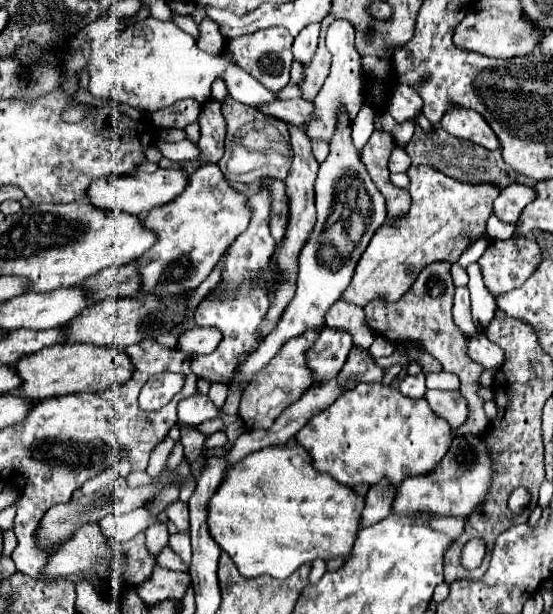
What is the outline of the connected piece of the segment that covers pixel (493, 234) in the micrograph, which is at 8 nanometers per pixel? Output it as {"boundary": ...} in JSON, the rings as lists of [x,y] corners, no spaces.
{"boundary":[[[495,215],[489,219],[487,223],[487,235],[493,239],[493,241],[499,241],[499,239],[509,239],[515,235],[515,225],[507,225],[507,223],[501,223]]]}

